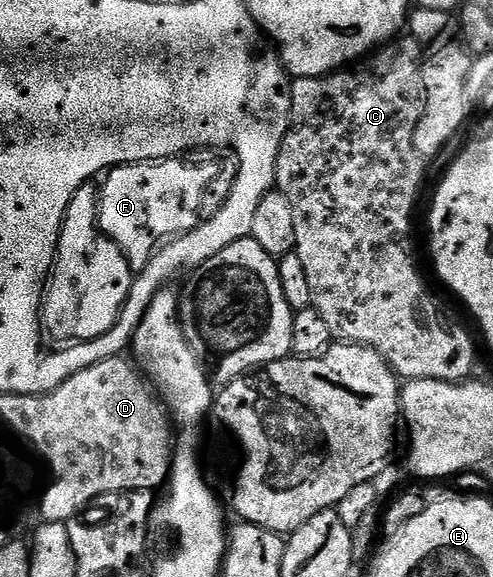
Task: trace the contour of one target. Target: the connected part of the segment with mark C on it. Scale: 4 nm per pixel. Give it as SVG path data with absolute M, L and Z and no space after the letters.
M409 35L402 36L383 44L349 67L326 73L322 77L293 78L290 123L275 163L276 189L288 199L292 227L296 227L293 252L297 253L300 263L304 263L304 275L308 275L308 287L312 287L314 300L312 307L320 311L320 316L328 322L328 327L334 332L335 338L342 343L372 347L389 363L399 378L406 381L436 379L460 382L473 374L470 372L474 369L474 357L470 353L454 353L454 337L450 334L449 327L442 322L442 317L438 314L438 305L434 302L425 279L418 274L418 265L414 262L414 245L410 242L410 220L414 217L414 204L418 201L418 192L421 191L422 180L426 177L427 162L414 142L418 124L425 111L426 91L422 78L423 42Z

